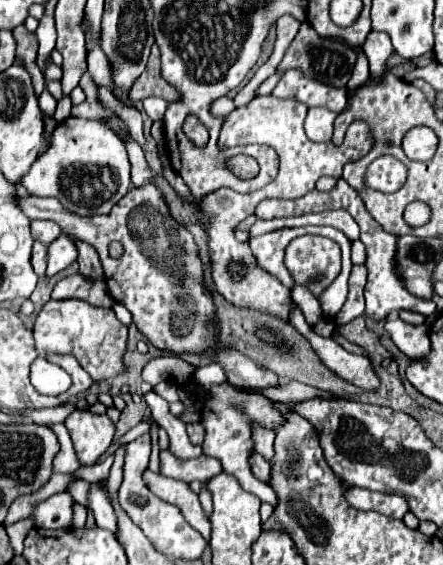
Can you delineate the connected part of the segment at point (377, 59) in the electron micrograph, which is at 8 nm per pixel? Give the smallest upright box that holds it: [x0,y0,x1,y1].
[363,31,393,77]

